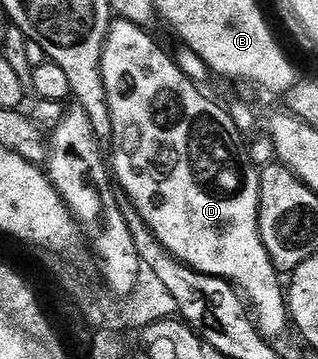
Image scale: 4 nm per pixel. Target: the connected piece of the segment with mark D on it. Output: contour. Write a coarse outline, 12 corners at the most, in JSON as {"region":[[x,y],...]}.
{"region":[[148,32],[101,69],[121,194],[278,341],[259,164]]}

